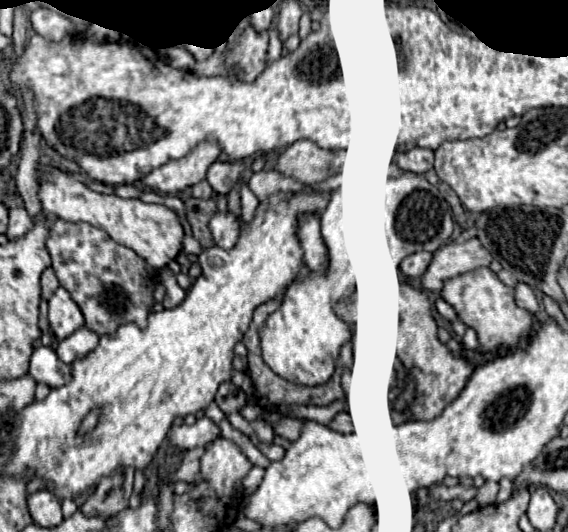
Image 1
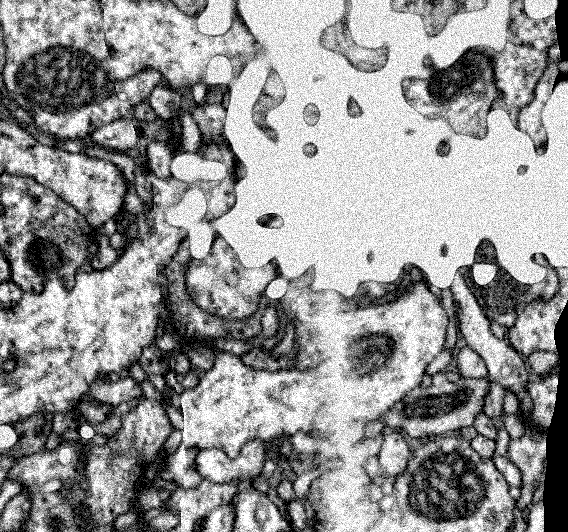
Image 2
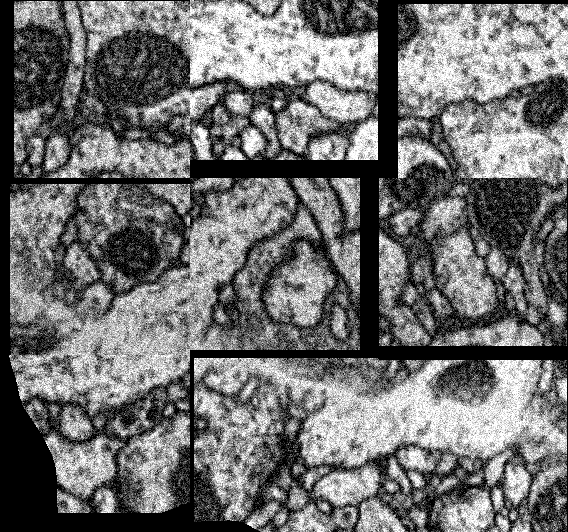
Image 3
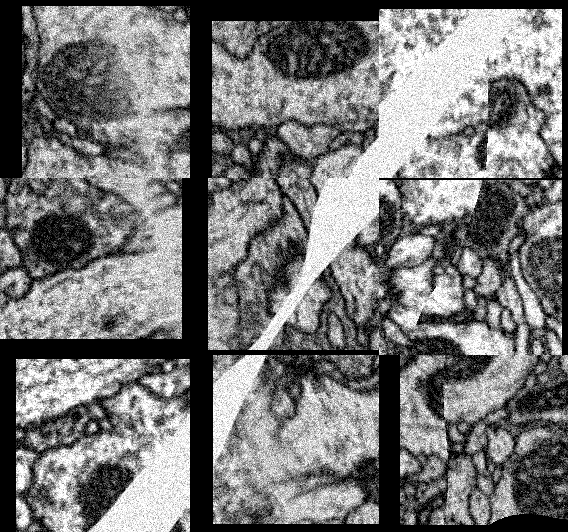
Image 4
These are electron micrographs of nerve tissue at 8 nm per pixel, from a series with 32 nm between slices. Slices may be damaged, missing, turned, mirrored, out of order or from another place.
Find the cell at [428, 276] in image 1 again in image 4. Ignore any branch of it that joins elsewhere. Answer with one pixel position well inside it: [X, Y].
[411, 252]

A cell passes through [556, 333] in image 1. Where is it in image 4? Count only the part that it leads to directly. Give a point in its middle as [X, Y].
[459, 365]

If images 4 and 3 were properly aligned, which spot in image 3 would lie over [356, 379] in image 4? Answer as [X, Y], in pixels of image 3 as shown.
[377, 382]

